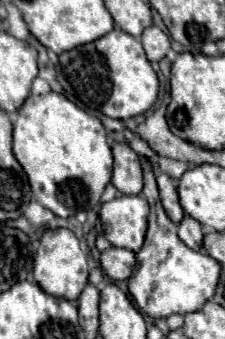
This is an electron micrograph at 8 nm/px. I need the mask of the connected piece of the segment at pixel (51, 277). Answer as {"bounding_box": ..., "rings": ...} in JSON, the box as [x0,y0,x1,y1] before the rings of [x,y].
{"bounding_box":[34,229,88,301],"rings":[[[48,229],[40,239],[40,249],[34,259],[34,279],[50,295],[66,301],[76,301],[88,283],[88,259],[80,249],[78,237],[70,229]]]}

